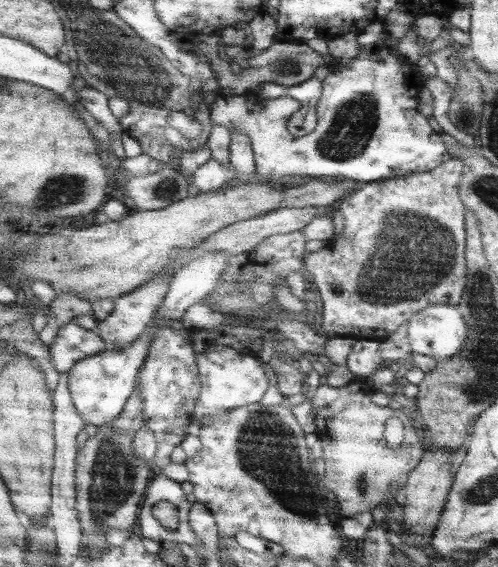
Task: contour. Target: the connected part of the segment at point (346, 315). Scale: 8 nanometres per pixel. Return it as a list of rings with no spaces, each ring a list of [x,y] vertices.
[[[451,158],[427,172],[359,183],[335,204],[335,213],[342,216],[342,236],[327,241],[320,250],[306,252],[301,269],[306,281],[312,279],[321,297],[320,329],[324,335],[380,341],[423,307],[457,305],[465,287],[466,272],[462,255],[465,209],[457,196],[462,168],[458,159]]]

